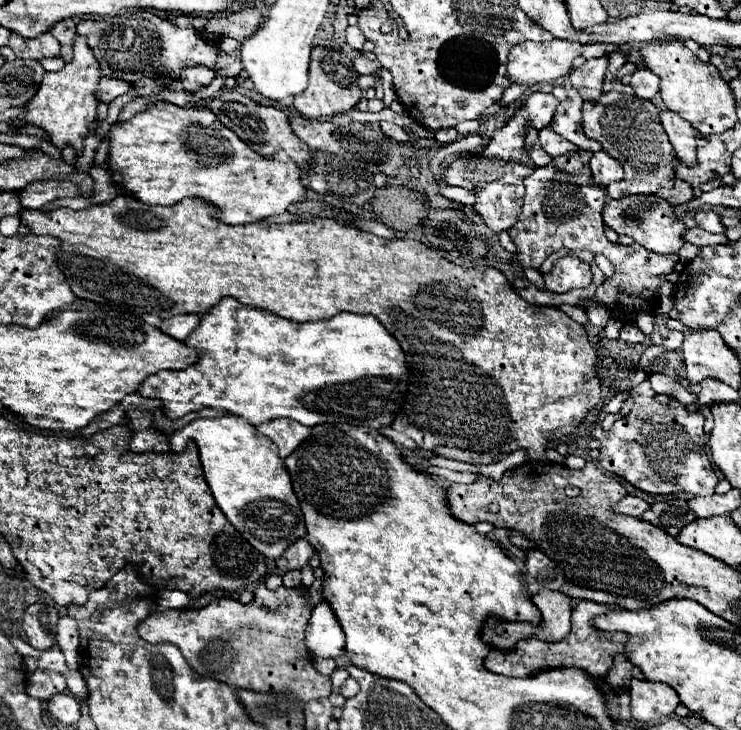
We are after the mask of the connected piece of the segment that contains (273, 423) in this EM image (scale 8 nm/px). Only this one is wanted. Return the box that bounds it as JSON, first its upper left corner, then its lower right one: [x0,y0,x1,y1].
[256,418,312,456]

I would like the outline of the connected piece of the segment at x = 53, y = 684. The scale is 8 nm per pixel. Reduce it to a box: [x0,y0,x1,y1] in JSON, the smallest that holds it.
[26,670,66,700]

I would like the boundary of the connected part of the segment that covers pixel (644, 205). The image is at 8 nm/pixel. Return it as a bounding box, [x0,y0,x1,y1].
[602,196,686,252]

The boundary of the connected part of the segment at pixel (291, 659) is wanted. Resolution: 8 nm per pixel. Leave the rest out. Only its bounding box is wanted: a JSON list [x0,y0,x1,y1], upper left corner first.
[138,584,332,702]

